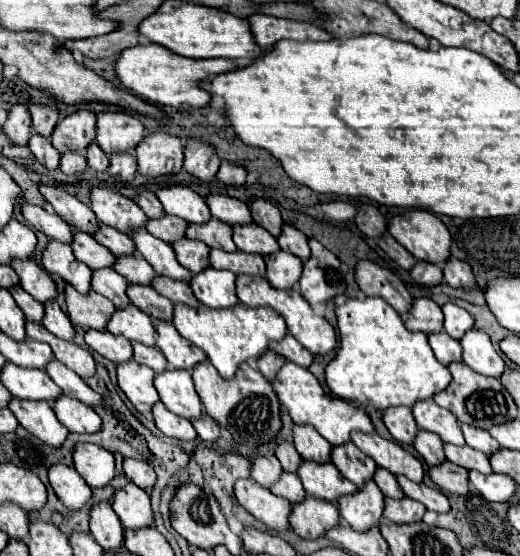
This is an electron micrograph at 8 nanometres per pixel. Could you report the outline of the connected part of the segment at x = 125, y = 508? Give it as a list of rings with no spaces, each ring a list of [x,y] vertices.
[[[131,481],[115,489],[111,505],[117,517],[121,519],[123,527],[127,529],[141,529],[141,527],[153,525],[153,511],[151,511],[149,495]]]

